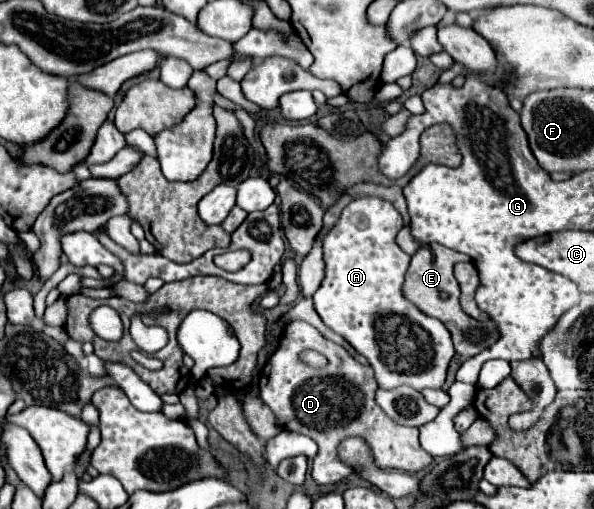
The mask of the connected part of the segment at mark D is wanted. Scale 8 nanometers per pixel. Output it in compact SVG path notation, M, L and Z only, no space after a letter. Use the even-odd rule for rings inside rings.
M290 322L282 336L280 346L268 358L262 368L260 396L272 408L278 418L278 426L290 432L306 434L318 444L318 454L312 464L312 478L316 484L336 484L350 476L354 470L338 460L336 448L348 436L362 436L372 448L374 460L384 470L406 470L418 472L432 462L432 456L420 446L418 428L396 424L384 414L376 404L374 394L378 384L374 380L372 368L356 362L342 346L326 340L308 322ZM312 348L328 358L328 366L312 368L300 362L300 352Z

